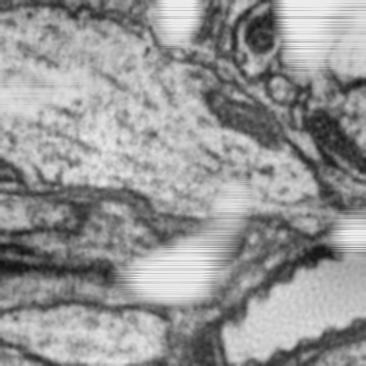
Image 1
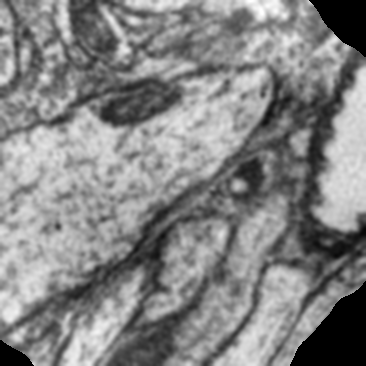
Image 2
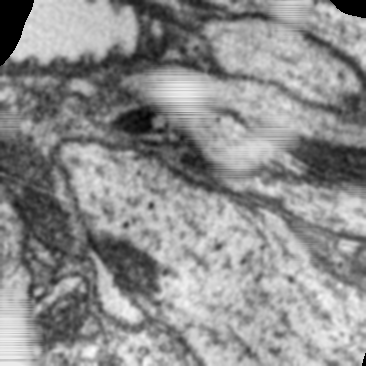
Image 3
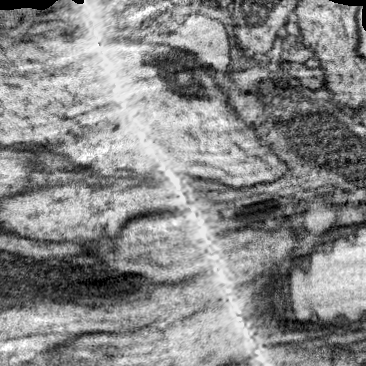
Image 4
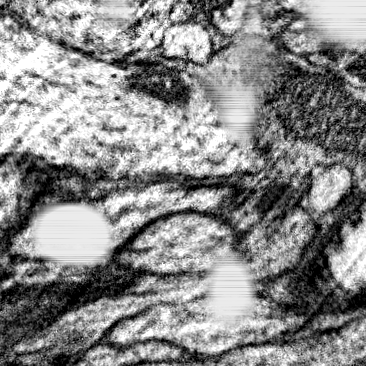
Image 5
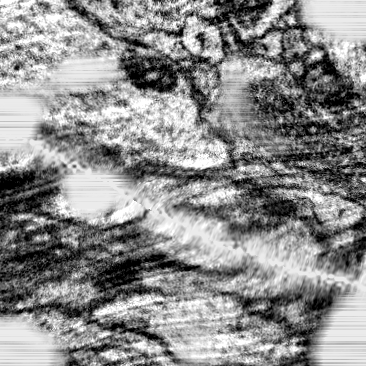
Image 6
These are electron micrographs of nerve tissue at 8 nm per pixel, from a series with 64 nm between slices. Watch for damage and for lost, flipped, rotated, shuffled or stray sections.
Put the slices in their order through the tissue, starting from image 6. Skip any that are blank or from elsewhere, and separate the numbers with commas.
6, 5, 4, 3, 2, 1

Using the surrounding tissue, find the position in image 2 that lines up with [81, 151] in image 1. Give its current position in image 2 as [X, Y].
[92, 240]

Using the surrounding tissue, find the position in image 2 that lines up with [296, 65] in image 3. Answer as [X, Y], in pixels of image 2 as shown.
[264, 326]

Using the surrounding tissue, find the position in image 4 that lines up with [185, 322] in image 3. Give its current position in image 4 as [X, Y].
[131, 55]

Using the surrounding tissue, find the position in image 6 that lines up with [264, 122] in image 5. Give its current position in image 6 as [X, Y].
[254, 141]

